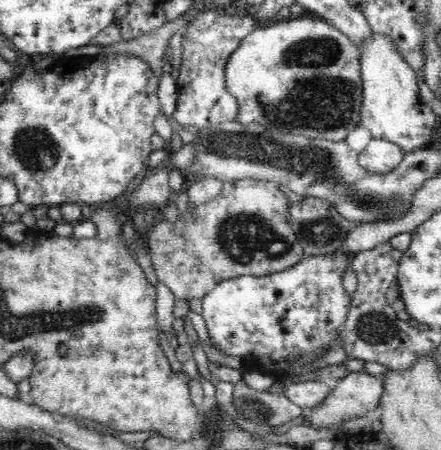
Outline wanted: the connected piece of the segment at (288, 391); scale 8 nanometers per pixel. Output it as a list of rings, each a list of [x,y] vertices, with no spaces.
[[[308,380],[304,382],[287,382],[283,393],[304,412],[321,407],[327,397],[331,395],[331,387],[319,380]]]

